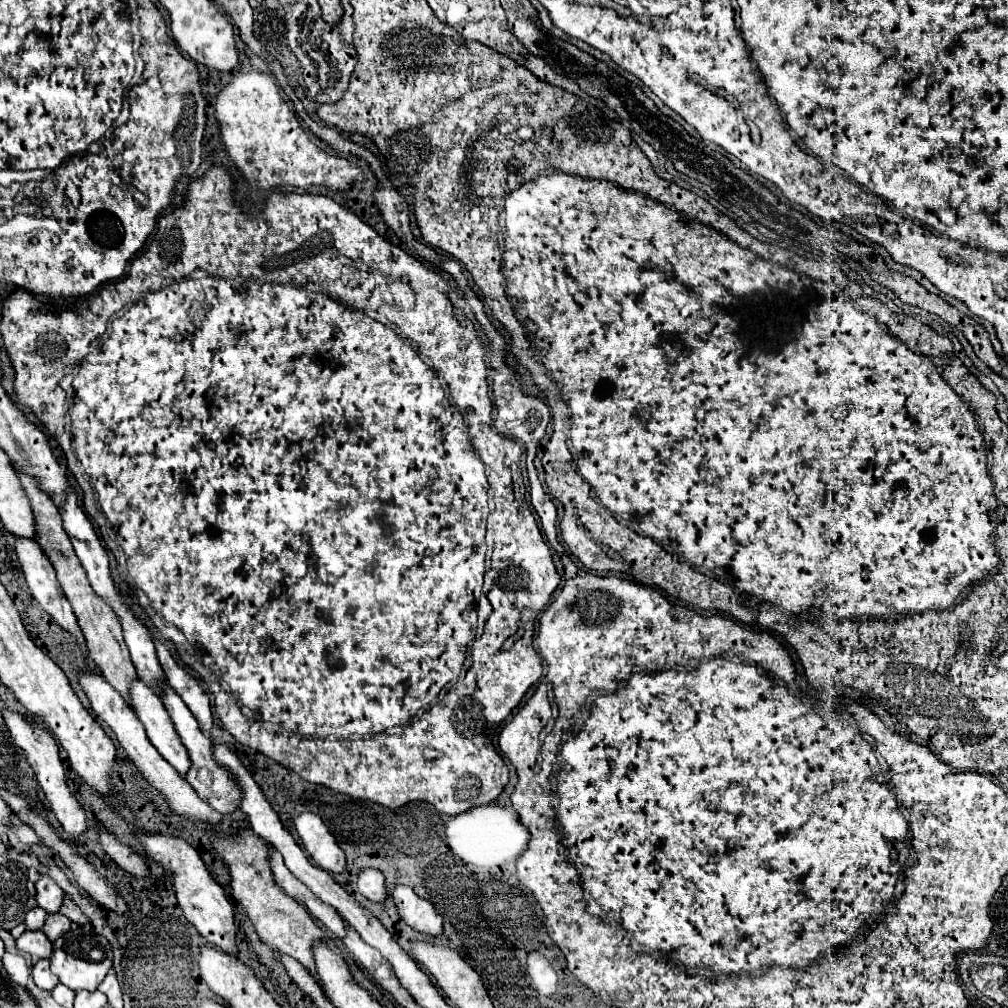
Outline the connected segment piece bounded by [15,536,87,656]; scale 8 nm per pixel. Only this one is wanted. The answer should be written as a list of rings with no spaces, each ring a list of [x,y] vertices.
[[[17,536],[15,552],[17,552],[17,558],[19,558],[19,562],[21,562],[21,568],[23,568],[23,574],[25,574],[25,580],[27,580],[27,586],[29,586],[33,598],[41,604],[41,608],[43,608],[45,612],[51,614],[51,618],[53,618],[61,628],[69,630],[69,632],[77,638],[77,642],[81,644],[81,648],[83,648],[83,652],[85,652],[85,656],[87,656],[87,648],[85,648],[85,644],[83,644],[83,636],[81,636],[81,632],[79,632],[79,626],[77,626],[75,614],[73,614],[73,610],[71,610],[71,604],[69,604],[69,600],[65,598],[65,592],[61,590],[61,586],[59,586],[59,582],[57,582],[57,578],[55,578],[55,570],[53,570],[51,562],[47,560],[45,552],[41,550],[41,546],[39,546],[35,540],[31,540],[31,538],[21,538],[21,536]]]

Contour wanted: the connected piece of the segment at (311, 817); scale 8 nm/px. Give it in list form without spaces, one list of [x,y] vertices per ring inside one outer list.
[[[303,812],[295,818],[297,834],[311,854],[313,862],[327,872],[343,872],[345,870],[345,854],[339,848],[333,834],[327,830],[323,820],[313,812]]]

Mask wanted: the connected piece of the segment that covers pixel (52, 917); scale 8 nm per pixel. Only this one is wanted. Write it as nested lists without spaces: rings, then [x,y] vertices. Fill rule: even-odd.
[[[49,914],[47,920],[45,920],[45,926],[43,926],[43,934],[55,942],[59,936],[63,936],[71,926],[71,920],[63,914]]]

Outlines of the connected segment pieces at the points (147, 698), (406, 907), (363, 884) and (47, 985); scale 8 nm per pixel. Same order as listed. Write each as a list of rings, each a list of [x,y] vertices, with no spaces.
[[[135,678],[129,682],[129,700],[135,716],[145,726],[149,742],[175,770],[179,770],[179,774],[185,776],[191,762],[187,760],[187,752],[183,752],[183,744],[179,744],[179,736],[175,736],[175,728],[171,728],[171,720],[167,720],[167,712],[163,712],[159,696]]]
[[[401,884],[393,886],[391,896],[395,900],[399,916],[411,928],[415,928],[417,932],[423,932],[427,936],[439,936],[439,932],[443,930],[443,926],[441,926],[443,920],[427,900],[419,898],[409,886],[401,886]]]
[[[361,868],[357,872],[357,886],[359,886],[359,892],[373,902],[383,902],[387,898],[385,878],[375,868]]]
[[[37,960],[33,964],[33,980],[41,990],[47,990],[47,992],[51,992],[59,984],[57,976],[49,970],[49,960]]]

